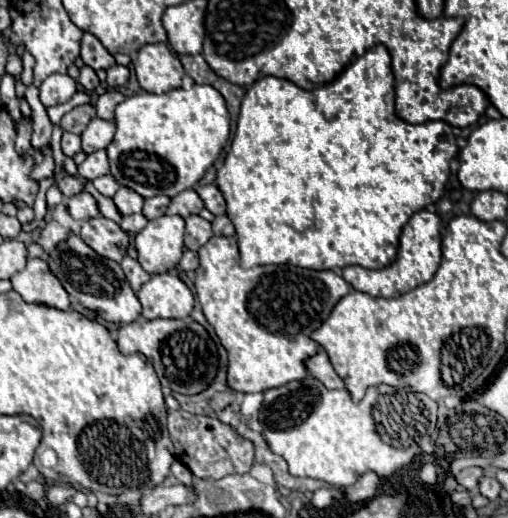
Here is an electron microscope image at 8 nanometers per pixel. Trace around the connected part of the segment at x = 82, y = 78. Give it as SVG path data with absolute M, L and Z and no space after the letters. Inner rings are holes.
M87 65L81 67L81 75L79 75L77 81L79 81L79 85L81 85L85 91L93 91L93 89L99 85L99 79L97 79L95 71L93 71L91 67L87 67Z

